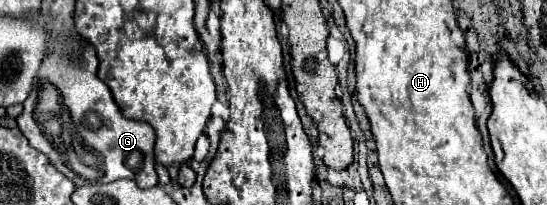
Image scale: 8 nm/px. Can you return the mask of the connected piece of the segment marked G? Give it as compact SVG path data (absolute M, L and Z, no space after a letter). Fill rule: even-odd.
M90 43L84 45L82 61L78 65L68 63L58 51L54 51L42 65L40 75L34 83L34 89L30 91L28 99L24 101L24 111L16 119L20 131L30 141L30 145L38 151L42 151L50 163L64 173L68 179L72 179L78 187L80 185L106 185L118 179L132 179L140 189L150 189L158 185L156 175L156 157L154 157L154 131L146 121L132 121L126 119L116 105L108 85L98 79L98 57ZM48 83L54 85L58 91L58 97L48 99Z

